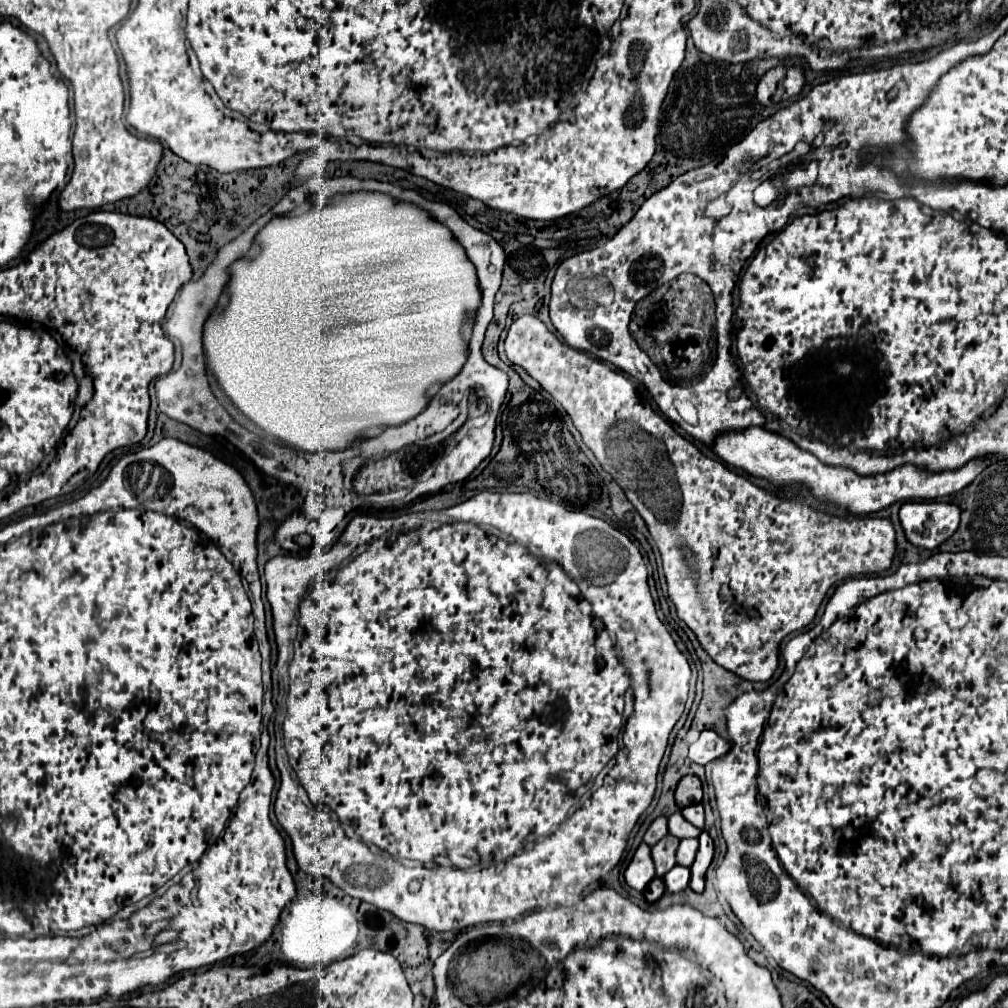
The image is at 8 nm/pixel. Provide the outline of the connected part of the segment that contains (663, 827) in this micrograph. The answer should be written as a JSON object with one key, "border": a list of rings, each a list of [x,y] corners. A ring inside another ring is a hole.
{"border":[[[659,816],[653,820],[653,824],[647,828],[645,832],[645,844],[649,846],[655,846],[663,836],[667,836],[667,818],[665,816]]]}

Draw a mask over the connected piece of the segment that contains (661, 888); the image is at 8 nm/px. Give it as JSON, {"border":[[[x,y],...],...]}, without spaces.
{"border":[[[655,878],[655,880],[649,882],[649,886],[645,888],[643,894],[645,894],[647,902],[653,904],[653,902],[657,902],[657,900],[663,896],[663,892],[665,892],[665,884],[663,884],[663,880],[661,880],[661,878]]]}

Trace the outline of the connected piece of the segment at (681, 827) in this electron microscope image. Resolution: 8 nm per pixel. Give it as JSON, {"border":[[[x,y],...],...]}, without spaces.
{"border":[[[675,812],[673,816],[669,816],[669,834],[677,836],[677,838],[697,838],[701,834],[699,828],[695,828],[693,824],[689,824],[681,812]]]}

